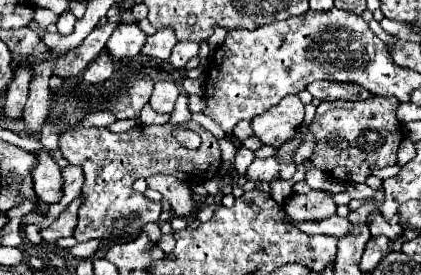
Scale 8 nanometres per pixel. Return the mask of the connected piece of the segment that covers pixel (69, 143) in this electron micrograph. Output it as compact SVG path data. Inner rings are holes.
M192 121L184 123L182 127L200 133L202 145L198 149L186 149L184 145L180 145L172 135L172 131L178 127L170 123L136 125L134 129L124 133L112 133L108 127L76 125L60 133L58 149L62 151L64 159L68 159L72 165L80 165L86 177L82 187L84 203L78 209L78 227L74 231L74 237L78 241L90 241L96 237L104 239L106 235L110 235L112 239L132 239L142 231L146 223L158 221L158 215L150 215L150 211L158 213L160 205L132 189L138 177L166 173L174 175L176 179L182 179L184 183L198 185L206 183L220 171L222 159L216 137ZM174 161L178 161L178 165L174 165Z

